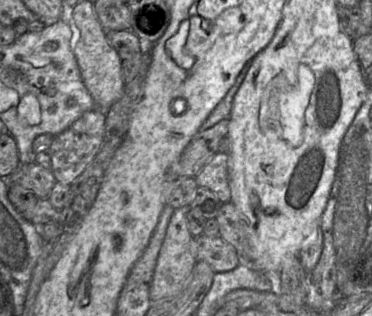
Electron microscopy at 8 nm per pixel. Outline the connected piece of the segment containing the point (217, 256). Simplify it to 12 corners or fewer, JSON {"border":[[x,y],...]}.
{"border":[[220,236],[195,237],[197,261],[215,273],[240,264],[236,249]]}

